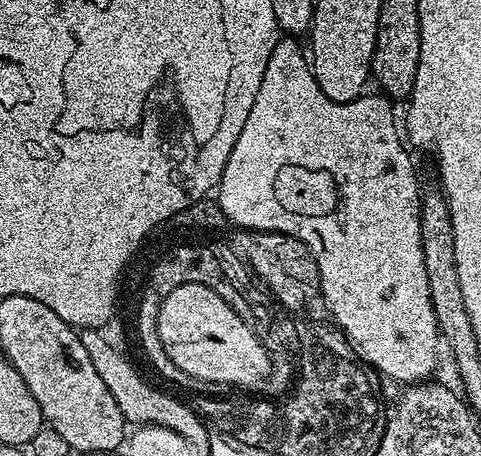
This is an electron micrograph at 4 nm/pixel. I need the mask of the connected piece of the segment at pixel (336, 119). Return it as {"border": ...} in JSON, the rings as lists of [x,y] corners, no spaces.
{"border":[[[279,37],[276,48],[272,48],[272,56],[268,56],[268,68],[264,68],[260,92],[256,92],[256,100],[252,100],[252,112],[248,112],[248,120],[244,120],[244,128],[236,139],[232,156],[228,156],[228,164],[224,164],[222,178],[217,184],[217,202],[228,222],[235,227],[291,234],[296,236],[296,240],[302,241],[312,252],[318,265],[318,284],[324,298],[326,294],[327,300],[330,301],[330,314],[338,325],[335,327],[346,335],[350,348],[358,353],[361,361],[373,366],[379,375],[387,379],[395,378],[396,381],[402,382],[401,384],[417,384],[429,379],[433,375],[430,373],[438,366],[440,335],[429,290],[424,248],[421,244],[421,204],[424,190],[418,187],[418,174],[414,171],[413,160],[410,159],[411,151],[400,133],[399,119],[398,122],[394,119],[395,103],[381,93],[378,95],[370,94],[371,92],[363,93],[362,97],[353,98],[350,102],[328,100],[328,96],[320,92],[320,84],[316,84],[314,71],[303,47],[301,50],[294,42],[297,41],[293,37]]]}

